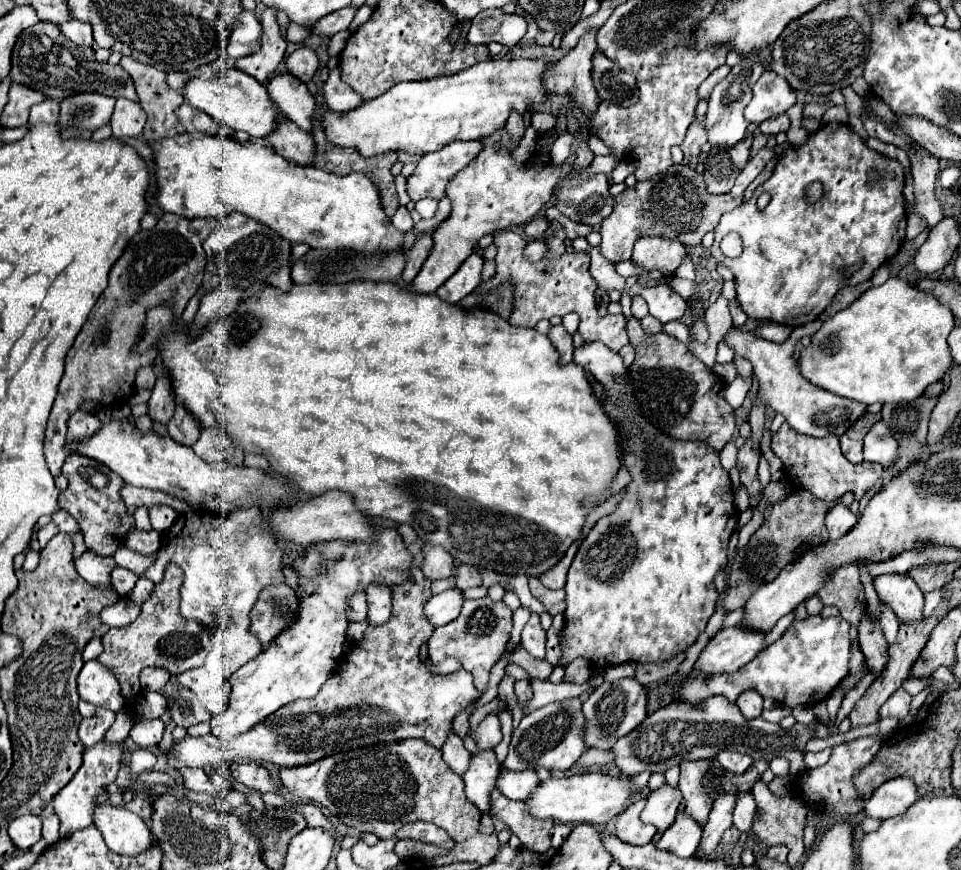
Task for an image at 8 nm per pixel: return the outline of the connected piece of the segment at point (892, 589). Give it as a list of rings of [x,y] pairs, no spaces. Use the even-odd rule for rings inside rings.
[[[878,575],[874,589],[884,605],[888,605],[904,623],[920,621],[924,593],[908,575]]]

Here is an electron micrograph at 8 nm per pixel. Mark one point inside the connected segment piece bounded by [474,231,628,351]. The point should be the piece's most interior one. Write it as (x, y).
(551, 287)

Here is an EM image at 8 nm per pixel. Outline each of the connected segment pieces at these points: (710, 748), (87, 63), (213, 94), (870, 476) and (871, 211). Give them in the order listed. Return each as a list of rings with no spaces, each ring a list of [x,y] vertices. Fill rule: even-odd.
[[[708,697],[700,707],[690,707],[682,701],[672,701],[670,705],[648,715],[640,727],[632,733],[620,737],[614,747],[614,765],[622,775],[636,775],[642,771],[664,773],[666,769],[680,765],[682,759],[710,759],[724,749],[746,753],[750,757],[772,761],[774,757],[790,759],[790,779],[794,781],[798,773],[806,771],[802,753],[804,745],[812,739],[814,725],[796,723],[792,729],[782,729],[780,725],[760,719],[744,719],[740,709],[726,701],[724,697]]]
[[[40,21],[38,25],[32,25],[20,33],[12,51],[10,77],[14,83],[36,89],[46,97],[58,101],[76,93],[102,93],[114,99],[126,97],[132,101],[138,99],[132,77],[120,65],[96,61],[94,51],[90,47],[80,47],[74,41],[68,41],[68,37],[64,37],[58,25],[46,21]]]
[[[218,59],[212,65],[206,65],[204,69],[196,71],[190,83],[184,87],[184,95],[188,103],[196,109],[208,113],[216,121],[236,131],[246,131],[250,137],[256,139],[266,139],[270,133],[274,133],[278,129],[280,117],[284,117],[280,107],[270,99],[264,85],[252,81],[252,77],[240,73],[234,67],[226,67],[224,59]]]
[[[788,423],[780,427],[778,433],[772,435],[772,451],[780,461],[784,463],[784,471],[794,481],[796,485],[808,489],[812,495],[826,499],[826,501],[836,501],[842,497],[846,491],[852,491],[856,499],[860,499],[878,479],[882,473],[882,465],[876,463],[862,463],[862,465],[852,465],[840,451],[840,443],[836,435],[826,435],[826,437],[810,437],[796,433],[790,429]]]
[[[828,123],[814,131],[804,145],[788,147],[768,181],[754,189],[754,195],[748,203],[738,205],[732,213],[726,213],[718,227],[714,229],[716,241],[712,245],[712,255],[724,263],[734,273],[736,299],[740,301],[742,311],[756,321],[774,321],[788,327],[800,327],[826,311],[834,295],[842,285],[860,285],[872,277],[872,273],[888,263],[906,241],[906,201],[902,195],[904,189],[904,169],[896,159],[880,155],[870,149],[864,139],[846,123]],[[874,167],[880,173],[876,185],[868,185],[866,171]],[[814,181],[820,181],[824,191],[816,203],[810,203],[806,197],[806,187]],[[762,193],[770,193],[770,203],[764,209],[756,207],[756,199]],[[730,231],[740,233],[744,251],[738,259],[728,259],[720,251],[720,241]],[[860,263],[860,269],[844,281],[838,269]]]

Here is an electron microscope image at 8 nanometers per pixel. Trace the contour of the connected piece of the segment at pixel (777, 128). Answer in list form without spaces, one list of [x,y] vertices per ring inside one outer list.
[[[776,115],[760,123],[762,133],[780,133],[780,131],[788,131],[788,127],[790,127],[790,119],[786,115]]]

